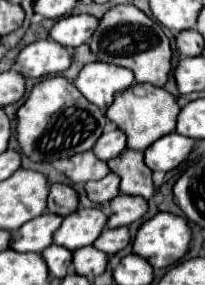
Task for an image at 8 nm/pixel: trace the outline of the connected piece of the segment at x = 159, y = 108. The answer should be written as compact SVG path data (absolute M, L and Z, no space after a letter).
M134 83L132 87L128 87L128 91L122 91L120 95L116 95L112 107L108 107L108 111L106 111L106 117L110 121L114 121L118 125L118 129L122 129L126 133L130 149L144 151L156 139L160 139L176 129L178 113L180 113L180 105L176 103L176 97L172 93L168 93L166 89L156 87L156 85Z

